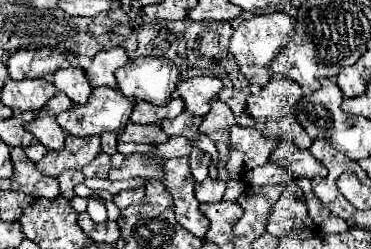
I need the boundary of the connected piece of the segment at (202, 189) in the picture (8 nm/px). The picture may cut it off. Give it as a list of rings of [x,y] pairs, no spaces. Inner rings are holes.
[[[205,179],[201,183],[196,182],[194,186],[195,196],[200,199],[200,203],[220,201],[223,199],[225,189],[224,181],[212,181],[212,179]]]

